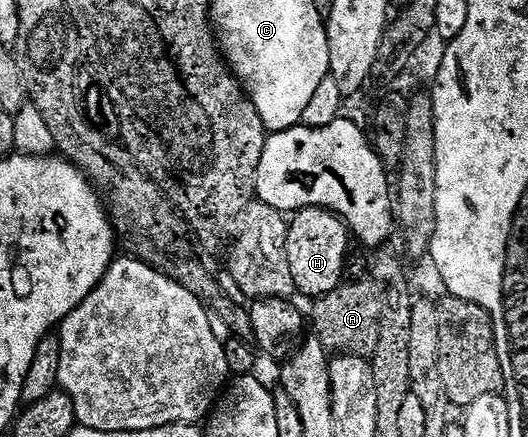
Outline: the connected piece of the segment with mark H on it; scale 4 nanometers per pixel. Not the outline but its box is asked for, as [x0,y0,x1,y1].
[287,210,349,300]

